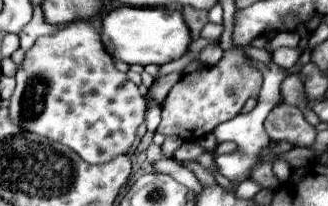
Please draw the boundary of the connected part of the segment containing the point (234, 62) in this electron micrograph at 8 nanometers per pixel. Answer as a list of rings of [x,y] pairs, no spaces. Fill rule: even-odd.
[[[233,47],[223,51],[219,63],[211,67],[203,67],[191,73],[185,73],[169,91],[167,99],[161,105],[161,123],[157,127],[163,135],[173,135],[183,141],[199,139],[213,131],[217,125],[233,119],[241,113],[245,101],[251,95],[259,95],[263,75],[251,63],[251,57],[245,53],[243,47]]]

